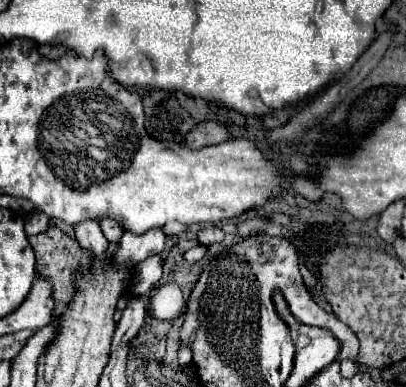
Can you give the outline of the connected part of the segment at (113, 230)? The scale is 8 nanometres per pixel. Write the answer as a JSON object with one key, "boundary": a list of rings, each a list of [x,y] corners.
{"boundary":[[[103,219],[103,221],[99,221],[99,223],[101,223],[101,231],[103,231],[103,235],[107,237],[111,249],[115,251],[115,249],[117,249],[117,243],[119,243],[119,237],[123,235],[121,225],[119,225],[117,221],[111,221],[111,219]]]}

